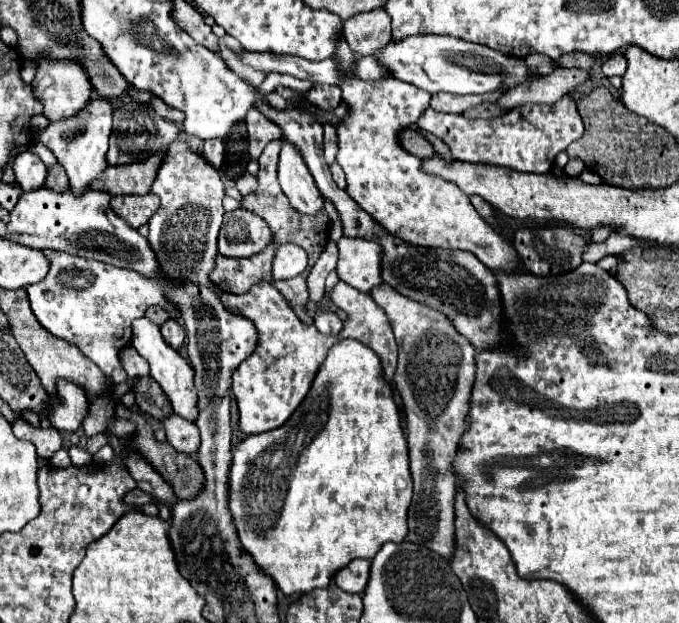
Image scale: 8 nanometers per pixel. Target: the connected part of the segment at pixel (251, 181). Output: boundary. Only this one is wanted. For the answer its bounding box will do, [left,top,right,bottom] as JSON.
[236,174,258,196]

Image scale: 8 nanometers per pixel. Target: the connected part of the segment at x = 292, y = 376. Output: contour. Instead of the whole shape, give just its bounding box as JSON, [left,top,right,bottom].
[222,282,342,434]

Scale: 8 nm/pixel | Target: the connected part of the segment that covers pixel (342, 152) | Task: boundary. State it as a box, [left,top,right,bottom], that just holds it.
[336,78,524,274]

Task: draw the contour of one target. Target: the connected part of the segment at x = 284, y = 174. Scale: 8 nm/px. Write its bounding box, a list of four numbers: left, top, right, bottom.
[278,142,324,216]

